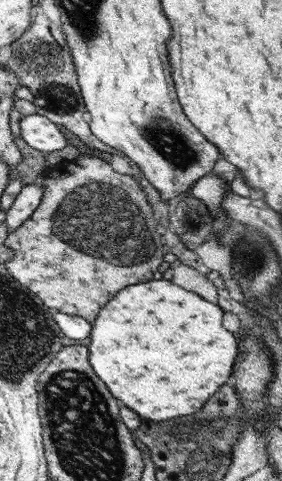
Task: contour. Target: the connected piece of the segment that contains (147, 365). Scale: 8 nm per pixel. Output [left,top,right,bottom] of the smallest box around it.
[88,278,239,421]

